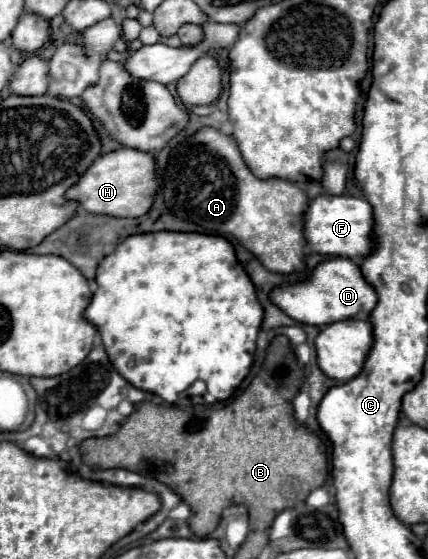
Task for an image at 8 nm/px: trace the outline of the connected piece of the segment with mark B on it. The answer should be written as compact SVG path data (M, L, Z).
M277 336L273 338L267 350L267 360L259 376L261 380L257 378L255 384L249 384L249 388L241 396L237 396L235 402L219 410L213 410L209 406L195 406L191 408L191 412L181 410L177 406L167 406L167 404L157 406L153 402L141 402L147 406L141 408L135 406L135 412L121 424L117 436L87 438L85 442L81 442L79 450L83 462L87 466L97 466L101 470L119 468L119 464L123 468L125 464L125 470L153 476L159 482L167 484L183 498L183 502L191 506L189 526L197 536L211 534L219 524L221 512L231 504L245 504L249 508L251 530L269 530L279 512L301 504L313 488L323 486L329 474L323 440L317 434L309 432L293 416L291 400L297 396L303 384L303 376L305 376L305 366L297 360L291 342L287 338Z

